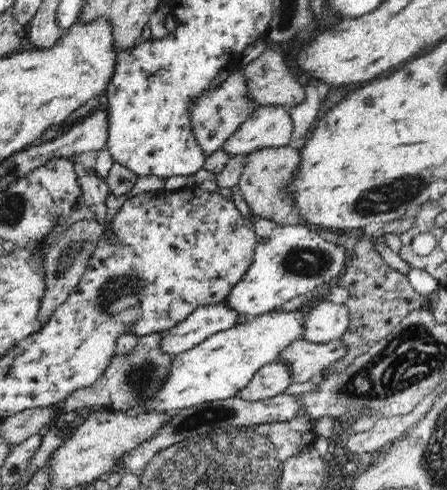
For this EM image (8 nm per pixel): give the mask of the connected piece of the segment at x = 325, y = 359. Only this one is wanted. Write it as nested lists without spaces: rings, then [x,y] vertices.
[[[339,339],[327,343],[312,343],[307,340],[293,340],[279,352],[279,360],[288,365],[292,382],[304,382],[318,376],[330,364],[346,356],[346,347]]]

